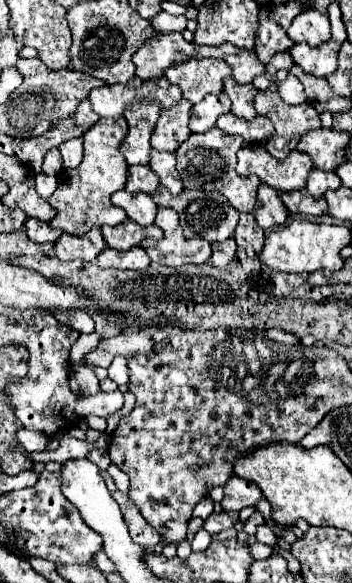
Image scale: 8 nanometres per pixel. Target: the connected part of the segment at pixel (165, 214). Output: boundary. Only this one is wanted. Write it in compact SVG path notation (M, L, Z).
M158 207L156 221L162 231L162 239L144 239L140 247L146 249L148 257L160 265L180 267L188 263L206 263L212 255L212 247L208 241L188 241L182 235L182 227L178 223L178 215L174 209Z

